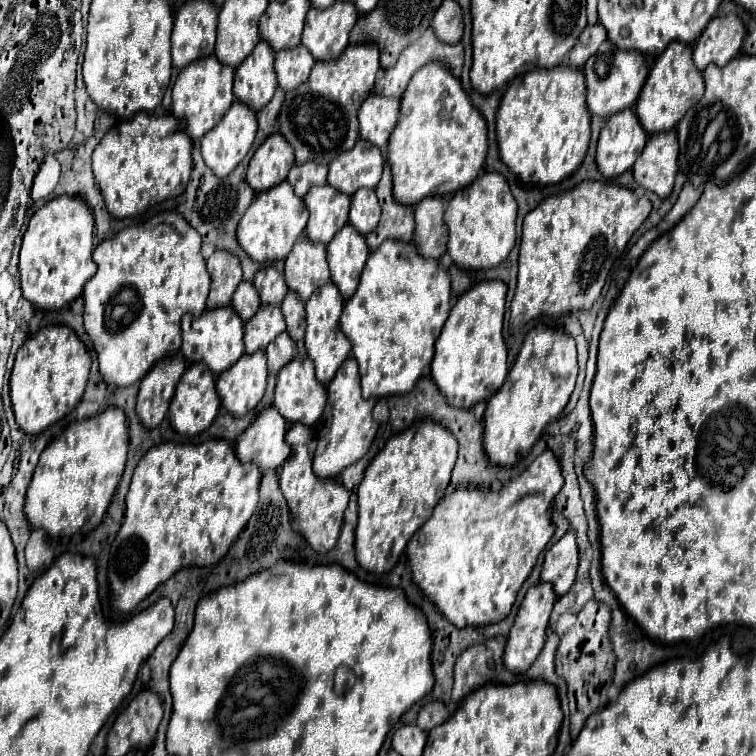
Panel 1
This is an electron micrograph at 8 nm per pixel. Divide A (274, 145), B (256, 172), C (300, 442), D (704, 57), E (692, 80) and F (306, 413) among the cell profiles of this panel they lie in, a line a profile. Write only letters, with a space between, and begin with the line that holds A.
A B
C
D
E
F

